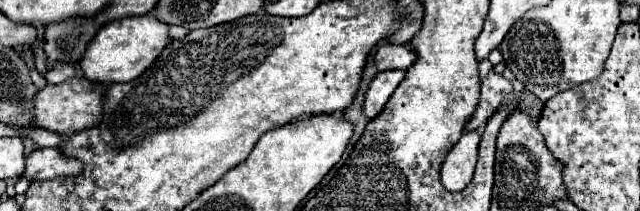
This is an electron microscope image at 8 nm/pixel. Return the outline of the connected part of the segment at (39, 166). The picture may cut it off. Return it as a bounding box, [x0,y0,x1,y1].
[23,149,83,181]

